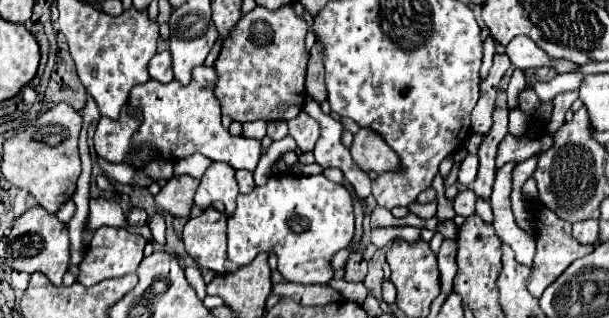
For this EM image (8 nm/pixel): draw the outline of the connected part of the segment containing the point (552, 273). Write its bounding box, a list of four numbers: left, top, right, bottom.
[523,178,593,298]

